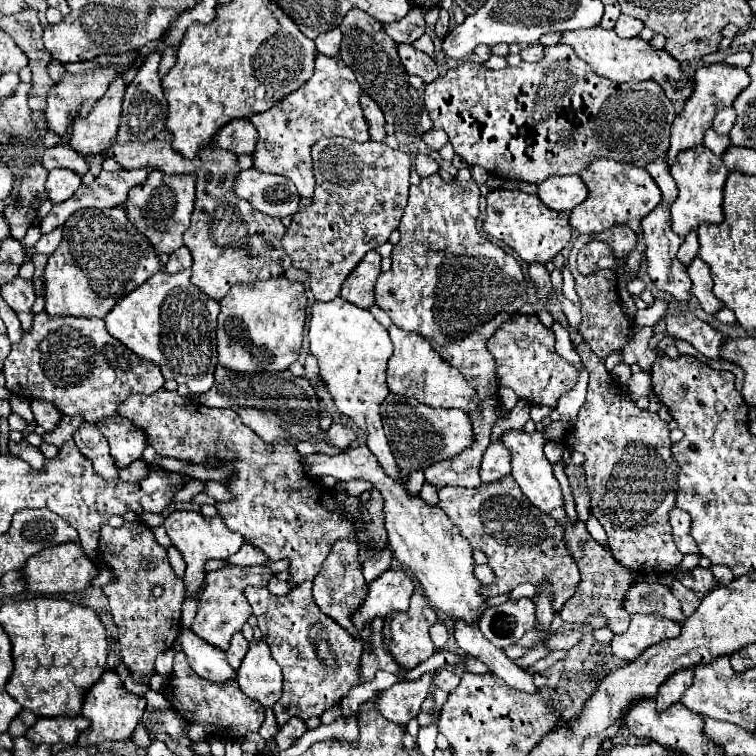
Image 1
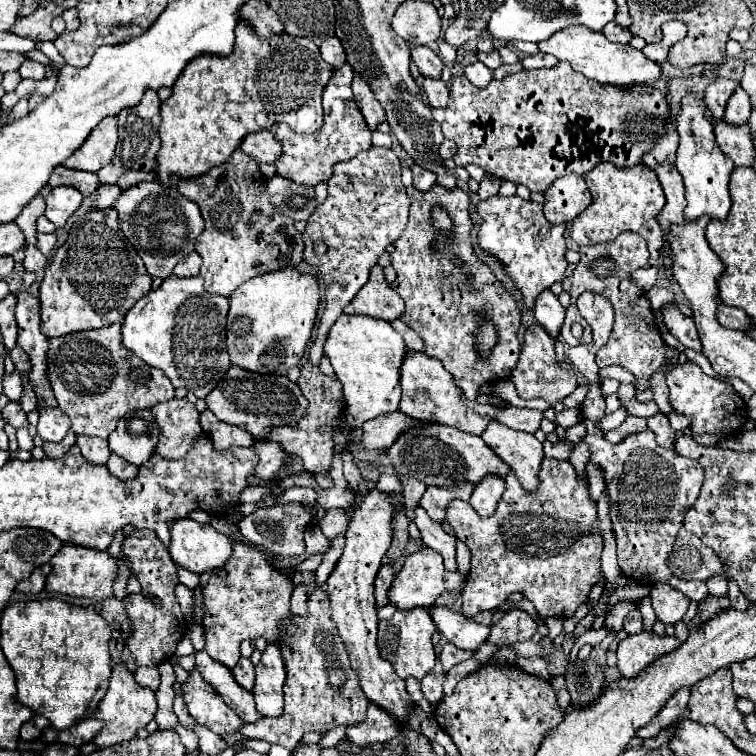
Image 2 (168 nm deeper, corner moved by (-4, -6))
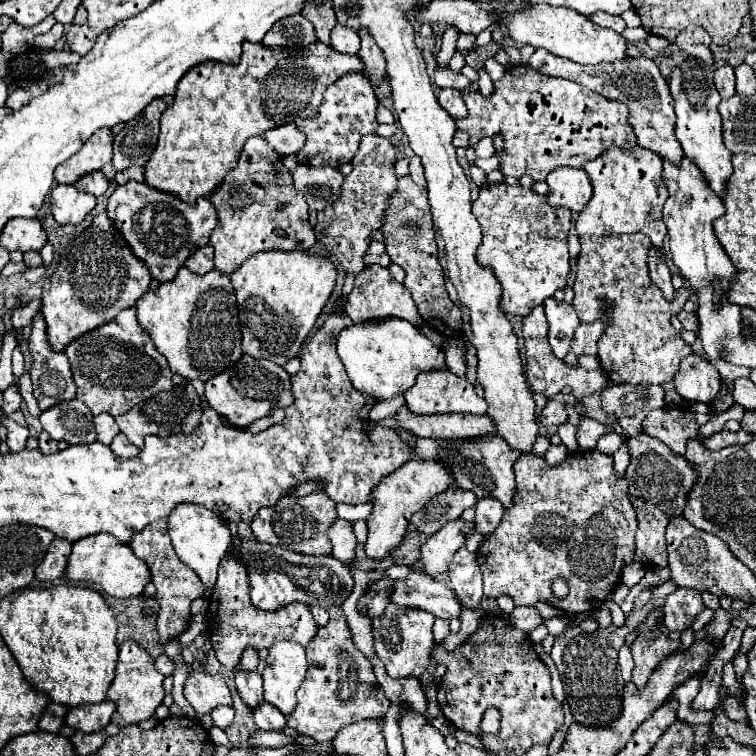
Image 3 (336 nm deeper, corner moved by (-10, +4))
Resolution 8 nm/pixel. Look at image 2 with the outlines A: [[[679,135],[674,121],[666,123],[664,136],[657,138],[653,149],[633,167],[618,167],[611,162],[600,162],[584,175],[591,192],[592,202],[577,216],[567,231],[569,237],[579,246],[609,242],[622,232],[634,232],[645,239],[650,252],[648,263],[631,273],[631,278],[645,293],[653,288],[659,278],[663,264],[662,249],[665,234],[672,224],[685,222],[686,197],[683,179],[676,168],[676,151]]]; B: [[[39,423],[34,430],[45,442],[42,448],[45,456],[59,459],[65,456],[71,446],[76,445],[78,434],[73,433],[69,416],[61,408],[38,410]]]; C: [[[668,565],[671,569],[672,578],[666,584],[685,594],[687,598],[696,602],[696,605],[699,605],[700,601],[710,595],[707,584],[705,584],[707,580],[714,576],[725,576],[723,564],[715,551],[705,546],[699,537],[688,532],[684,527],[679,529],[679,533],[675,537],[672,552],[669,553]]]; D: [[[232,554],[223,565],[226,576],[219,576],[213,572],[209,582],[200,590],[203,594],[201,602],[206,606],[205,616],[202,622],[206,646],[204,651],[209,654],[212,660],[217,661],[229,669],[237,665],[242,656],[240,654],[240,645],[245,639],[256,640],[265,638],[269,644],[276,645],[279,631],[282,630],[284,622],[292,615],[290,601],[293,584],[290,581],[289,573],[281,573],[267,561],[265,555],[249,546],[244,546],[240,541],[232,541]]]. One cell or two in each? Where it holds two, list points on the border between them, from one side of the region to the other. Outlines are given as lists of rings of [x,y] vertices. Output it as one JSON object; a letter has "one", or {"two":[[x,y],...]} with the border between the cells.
{"A":{"two":[[641,163],[656,175],[665,197],[665,203],[657,216],[664,234]]},"B":{"two":[[71,431],[59,441],[45,442]]},"C":{"two":[[672,576],[688,580],[699,579],[705,582]]},"D":"one"}

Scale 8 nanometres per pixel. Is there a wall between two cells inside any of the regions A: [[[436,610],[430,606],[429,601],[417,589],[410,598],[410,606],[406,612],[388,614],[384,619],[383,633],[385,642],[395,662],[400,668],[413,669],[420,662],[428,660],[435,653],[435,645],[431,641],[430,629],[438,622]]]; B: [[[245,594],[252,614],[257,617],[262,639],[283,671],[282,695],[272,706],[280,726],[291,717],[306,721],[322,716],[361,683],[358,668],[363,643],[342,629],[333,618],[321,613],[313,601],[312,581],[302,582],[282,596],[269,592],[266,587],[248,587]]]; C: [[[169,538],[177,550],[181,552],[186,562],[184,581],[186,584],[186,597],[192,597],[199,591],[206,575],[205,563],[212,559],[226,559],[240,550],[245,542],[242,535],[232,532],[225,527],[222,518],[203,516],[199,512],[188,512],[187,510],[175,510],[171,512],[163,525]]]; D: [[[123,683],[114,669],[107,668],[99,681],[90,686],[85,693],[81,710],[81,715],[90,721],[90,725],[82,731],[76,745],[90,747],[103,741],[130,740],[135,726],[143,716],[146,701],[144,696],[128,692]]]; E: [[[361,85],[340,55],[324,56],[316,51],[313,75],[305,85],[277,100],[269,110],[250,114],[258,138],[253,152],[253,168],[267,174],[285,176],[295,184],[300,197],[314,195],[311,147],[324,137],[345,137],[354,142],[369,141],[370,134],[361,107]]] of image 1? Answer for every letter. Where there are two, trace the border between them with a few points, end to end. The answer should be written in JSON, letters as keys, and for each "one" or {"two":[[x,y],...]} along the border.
{"A":"one","B":"one","C":"one","D":"one","E":"one"}

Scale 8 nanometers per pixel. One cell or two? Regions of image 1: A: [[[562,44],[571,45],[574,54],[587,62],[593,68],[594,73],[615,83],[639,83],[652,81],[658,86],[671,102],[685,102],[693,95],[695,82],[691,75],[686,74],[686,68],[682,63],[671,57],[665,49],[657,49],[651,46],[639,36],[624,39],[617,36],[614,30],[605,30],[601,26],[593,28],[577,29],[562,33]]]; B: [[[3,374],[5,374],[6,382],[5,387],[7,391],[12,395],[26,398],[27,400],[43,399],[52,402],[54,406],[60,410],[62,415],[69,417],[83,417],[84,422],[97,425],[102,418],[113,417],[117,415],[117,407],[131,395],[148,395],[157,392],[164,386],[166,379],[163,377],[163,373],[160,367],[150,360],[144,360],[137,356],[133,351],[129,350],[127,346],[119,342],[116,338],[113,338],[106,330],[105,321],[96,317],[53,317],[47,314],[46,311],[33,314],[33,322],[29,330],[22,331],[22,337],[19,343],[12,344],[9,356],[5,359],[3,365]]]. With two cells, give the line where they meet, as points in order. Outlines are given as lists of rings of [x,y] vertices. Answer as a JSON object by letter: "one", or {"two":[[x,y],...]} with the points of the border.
{"A":"one","B":"one"}

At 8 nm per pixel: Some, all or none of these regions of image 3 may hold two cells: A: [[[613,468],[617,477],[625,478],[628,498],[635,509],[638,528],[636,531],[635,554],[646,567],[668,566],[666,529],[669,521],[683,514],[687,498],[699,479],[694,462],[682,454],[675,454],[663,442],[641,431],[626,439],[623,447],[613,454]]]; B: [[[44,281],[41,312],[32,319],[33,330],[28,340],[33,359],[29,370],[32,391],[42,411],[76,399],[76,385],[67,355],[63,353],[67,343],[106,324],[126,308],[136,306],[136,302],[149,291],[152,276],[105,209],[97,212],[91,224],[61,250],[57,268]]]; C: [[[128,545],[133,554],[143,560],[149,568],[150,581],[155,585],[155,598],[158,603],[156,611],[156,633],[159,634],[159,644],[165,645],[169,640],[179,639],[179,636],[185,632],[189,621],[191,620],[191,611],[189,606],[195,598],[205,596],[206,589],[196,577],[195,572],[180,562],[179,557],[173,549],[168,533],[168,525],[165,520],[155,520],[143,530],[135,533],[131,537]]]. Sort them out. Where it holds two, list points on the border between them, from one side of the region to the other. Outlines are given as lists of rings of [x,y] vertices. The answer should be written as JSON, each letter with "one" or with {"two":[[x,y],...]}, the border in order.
{"A":{"two":[[626,442],[629,460],[623,473],[624,477]]},"B":{"two":[[41,312],[45,322],[47,340],[56,351],[62,352]]},"C":"one"}

